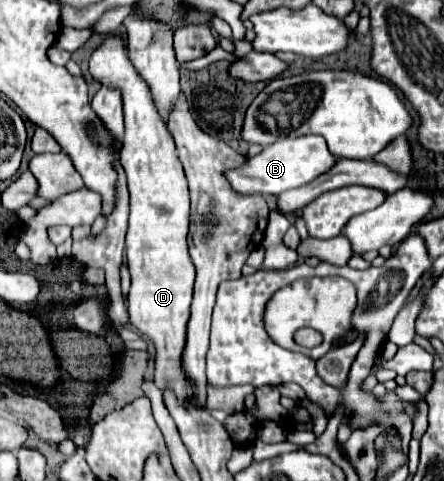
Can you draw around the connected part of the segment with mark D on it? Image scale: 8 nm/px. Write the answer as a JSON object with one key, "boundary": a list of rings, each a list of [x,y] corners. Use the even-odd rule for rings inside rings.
{"boundary":[[[110,37],[104,41],[102,47],[98,47],[90,57],[90,73],[94,79],[98,79],[104,85],[112,85],[122,89],[122,101],[124,101],[124,139],[120,149],[120,165],[124,167],[126,179],[128,179],[128,191],[130,191],[130,225],[126,233],[126,251],[128,251],[128,271],[132,275],[132,287],[128,293],[128,313],[130,323],[152,341],[156,353],[154,353],[154,383],[160,389],[170,389],[176,397],[180,397],[180,403],[184,403],[188,409],[196,411],[196,415],[204,415],[204,407],[196,403],[196,383],[186,375],[182,367],[182,353],[186,343],[186,325],[190,319],[190,301],[192,301],[192,285],[194,285],[194,267],[192,257],[188,255],[188,213],[190,213],[190,199],[188,199],[188,185],[182,171],[182,163],[176,155],[174,139],[168,133],[166,125],[162,123],[160,115],[156,113],[152,105],[152,97],[148,91],[148,85],[138,77],[136,69],[132,67],[124,43],[120,37]]]}

